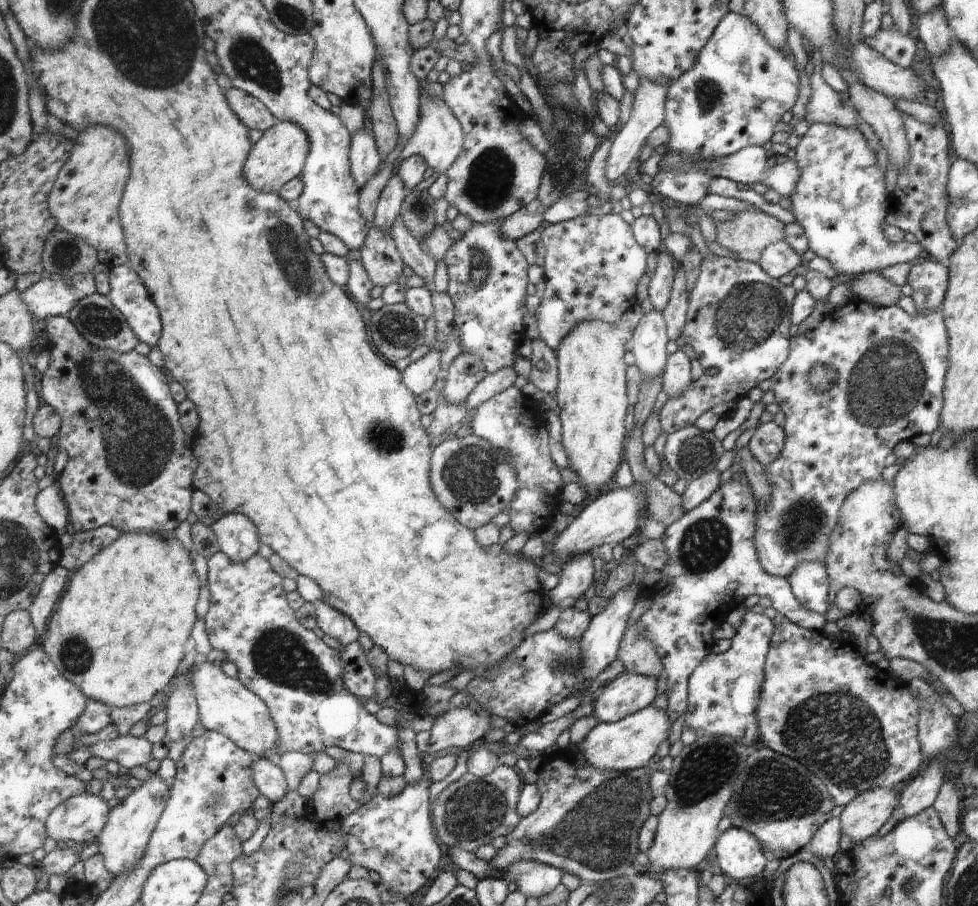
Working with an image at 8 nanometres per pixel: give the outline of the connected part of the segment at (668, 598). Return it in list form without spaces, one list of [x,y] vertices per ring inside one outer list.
[[[730,479],[663,534],[671,561],[654,587],[657,595],[652,600],[652,608],[640,622],[644,625],[644,634],[664,661],[670,684],[666,692],[668,710],[674,720],[689,710],[692,673],[716,642],[712,630],[726,621],[726,614],[742,606],[743,600],[751,594],[770,598],[777,614],[788,618],[792,624],[823,631],[825,616],[802,606],[787,578],[768,574],[759,563],[754,543],[756,513],[754,488],[749,483]]]

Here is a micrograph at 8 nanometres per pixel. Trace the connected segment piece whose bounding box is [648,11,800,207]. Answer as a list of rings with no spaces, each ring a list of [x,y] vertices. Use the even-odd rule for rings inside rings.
[[[728,11],[706,46],[699,52],[692,68],[670,86],[666,126],[672,138],[668,142],[668,148],[669,152],[685,156],[685,170],[660,172],[649,181],[649,191],[676,204],[698,206],[708,194],[708,184],[714,177],[704,171],[703,167],[692,167],[691,156],[698,153],[703,159],[723,157],[749,146],[766,146],[775,133],[774,126],[782,120],[782,115],[788,110],[795,111],[794,106],[799,95],[799,78],[800,71],[789,47],[778,50],[767,41],[759,26],[743,12]]]

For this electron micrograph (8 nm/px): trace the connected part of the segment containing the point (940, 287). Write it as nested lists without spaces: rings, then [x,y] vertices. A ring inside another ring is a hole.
[[[926,259],[914,262],[907,276],[907,283],[913,290],[920,290],[927,296],[926,309],[935,311],[940,308],[948,286],[949,270],[939,263]]]

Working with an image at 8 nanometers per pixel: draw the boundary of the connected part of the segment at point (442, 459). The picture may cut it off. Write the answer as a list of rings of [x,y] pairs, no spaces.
[[[476,434],[453,437],[440,443],[434,449],[432,478],[444,506],[464,526],[475,531],[492,523],[502,512],[508,512],[521,489],[519,468],[513,454]]]

